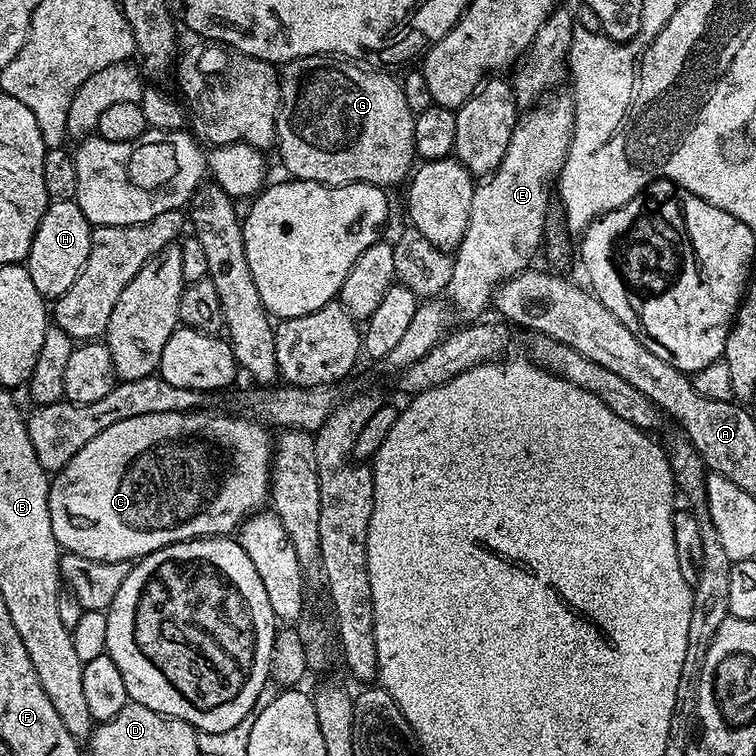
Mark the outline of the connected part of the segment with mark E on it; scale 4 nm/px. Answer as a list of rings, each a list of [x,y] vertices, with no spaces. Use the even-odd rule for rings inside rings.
[[[552,94],[541,99],[517,119],[514,134],[510,134],[510,146],[506,146],[506,154],[502,154],[499,166],[494,169],[491,176],[474,187],[474,198],[470,202],[470,222],[466,226],[462,242],[454,250],[456,261],[453,262],[452,273],[448,276],[447,299],[455,315],[465,316],[465,321],[472,322],[483,317],[480,315],[486,310],[489,311],[497,288],[512,276],[527,269],[533,263],[531,260],[541,251],[542,241],[546,235],[546,223],[550,218],[548,191],[551,188],[553,191],[554,181],[559,177],[566,162],[576,117],[573,97],[556,95],[560,94]]]

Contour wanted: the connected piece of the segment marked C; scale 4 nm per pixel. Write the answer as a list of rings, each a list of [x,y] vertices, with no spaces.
[[[199,410],[199,411],[191,411],[191,412],[170,412],[170,413],[154,413],[154,414],[143,414],[143,415],[142,415],[142,416],[141,416],[141,417],[134,417],[134,418],[128,418],[128,419],[126,419],[126,421],[122,421],[122,422],[116,422],[116,423],[114,423],[114,424],[113,424],[113,425],[112,425],[112,426],[109,426],[109,427],[107,427],[107,428],[106,428],[106,430],[103,430],[103,431],[102,431],[102,432],[101,432],[101,433],[100,433],[100,434],[98,434],[98,436],[97,436],[97,437],[96,437],[96,438],[92,438],[92,439],[91,439],[91,440],[90,440],[90,442],[88,442],[88,443],[87,443],[87,444],[85,444],[85,445],[84,445],[84,446],[82,446],[82,448],[81,448],[81,449],[80,449],[80,450],[78,450],[78,452],[77,452],[77,453],[76,453],[76,454],[74,454],[74,456],[73,456],[73,457],[72,457],[72,458],[70,458],[70,460],[69,460],[69,462],[68,462],[68,464],[67,464],[67,465],[65,465],[65,467],[64,467],[64,468],[62,468],[62,469],[61,469],[61,470],[59,470],[59,471],[57,471],[57,472],[56,472],[56,473],[55,473],[55,475],[53,475],[53,476],[52,476],[52,477],[51,477],[51,480],[50,480],[50,483],[49,483],[49,485],[48,485],[48,501],[49,501],[49,502],[50,502],[50,526],[54,526],[54,538],[55,538],[55,539],[56,539],[56,541],[58,541],[58,543],[60,543],[60,546],[61,546],[61,549],[63,549],[63,551],[64,551],[64,552],[73,552],[73,553],[74,553],[74,554],[82,554],[82,558],[90,558],[90,559],[91,559],[91,560],[97,560],[97,561],[98,561],[98,562],[135,562],[135,561],[137,561],[137,560],[139,560],[139,559],[140,559],[140,557],[142,557],[142,556],[145,556],[145,555],[146,555],[146,554],[150,554],[150,553],[151,553],[151,552],[153,552],[153,551],[154,551],[154,550],[162,550],[162,549],[163,549],[163,548],[165,548],[165,547],[166,547],[166,546],[170,546],[170,545],[171,545],[171,544],[181,544],[181,543],[182,543],[182,542],[186,542],[186,541],[187,541],[187,540],[200,540],[200,539],[202,539],[202,538],[203,538],[203,536],[226,536],[226,537],[231,537],[231,536],[232,536],[232,535],[233,535],[233,533],[235,533],[235,532],[236,532],[236,531],[237,531],[237,529],[239,529],[239,527],[240,527],[240,525],[241,525],[241,523],[242,523],[242,522],[243,522],[243,521],[245,521],[245,520],[247,520],[247,519],[248,519],[248,517],[249,517],[249,516],[251,516],[251,515],[253,515],[253,514],[255,514],[255,513],[257,513],[257,512],[259,512],[259,511],[261,511],[261,509],[263,509],[263,508],[264,508],[264,507],[265,507],[265,505],[267,505],[267,504],[268,504],[268,503],[269,503],[269,500],[270,500],[270,473],[271,473],[271,470],[272,470],[272,458],[273,458],[273,455],[274,455],[274,440],[273,440],[273,437],[272,437],[272,436],[271,436],[271,435],[270,435],[270,436],[269,436],[269,437],[268,437],[268,433],[270,433],[270,432],[269,432],[269,429],[268,429],[268,428],[267,428],[267,427],[265,427],[265,425],[264,425],[264,424],[263,424],[263,423],[260,423],[260,422],[257,422],[257,421],[256,421],[256,420],[255,420],[255,419],[252,419],[252,418],[249,418],[249,417],[248,417],[248,416],[247,416],[247,415],[244,415],[244,414],[238,414],[238,415],[242,415],[242,416],[219,416],[219,414],[218,414],[218,413],[216,413],[216,412],[218,412],[218,411],[216,411],[216,410]]]

